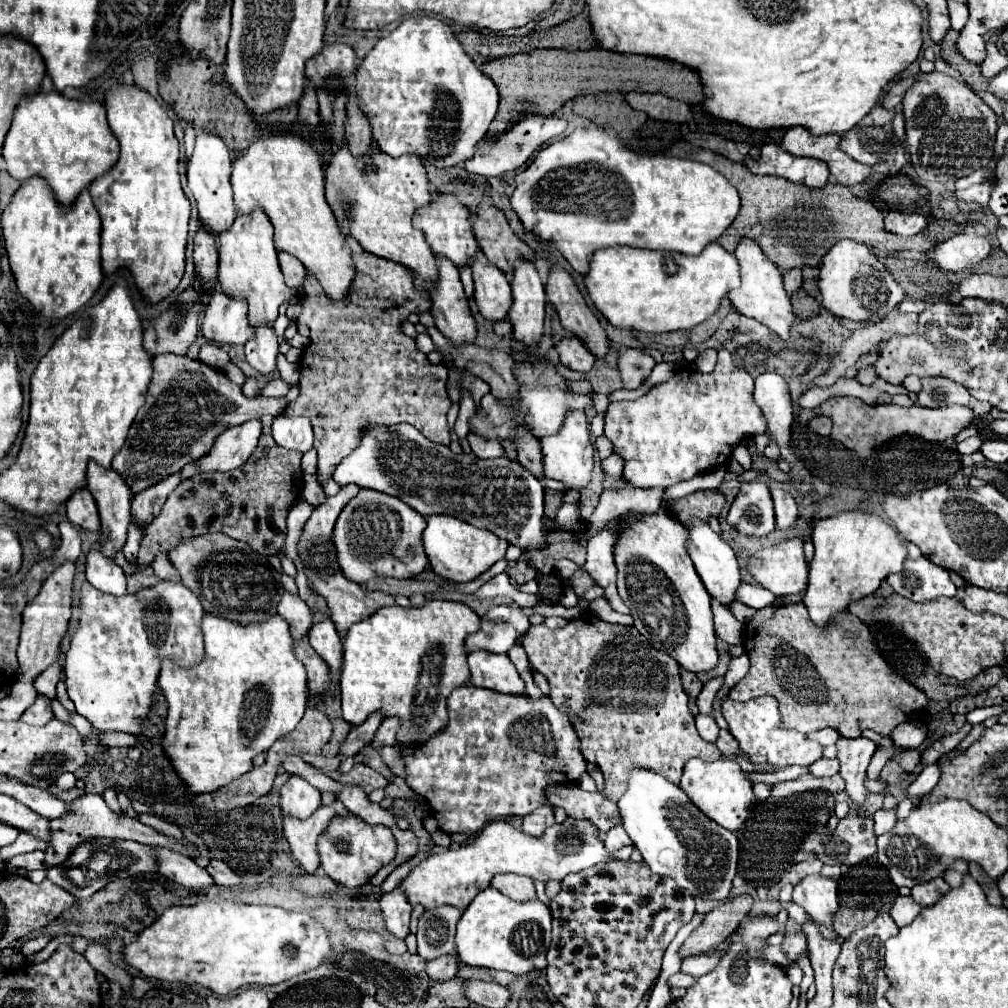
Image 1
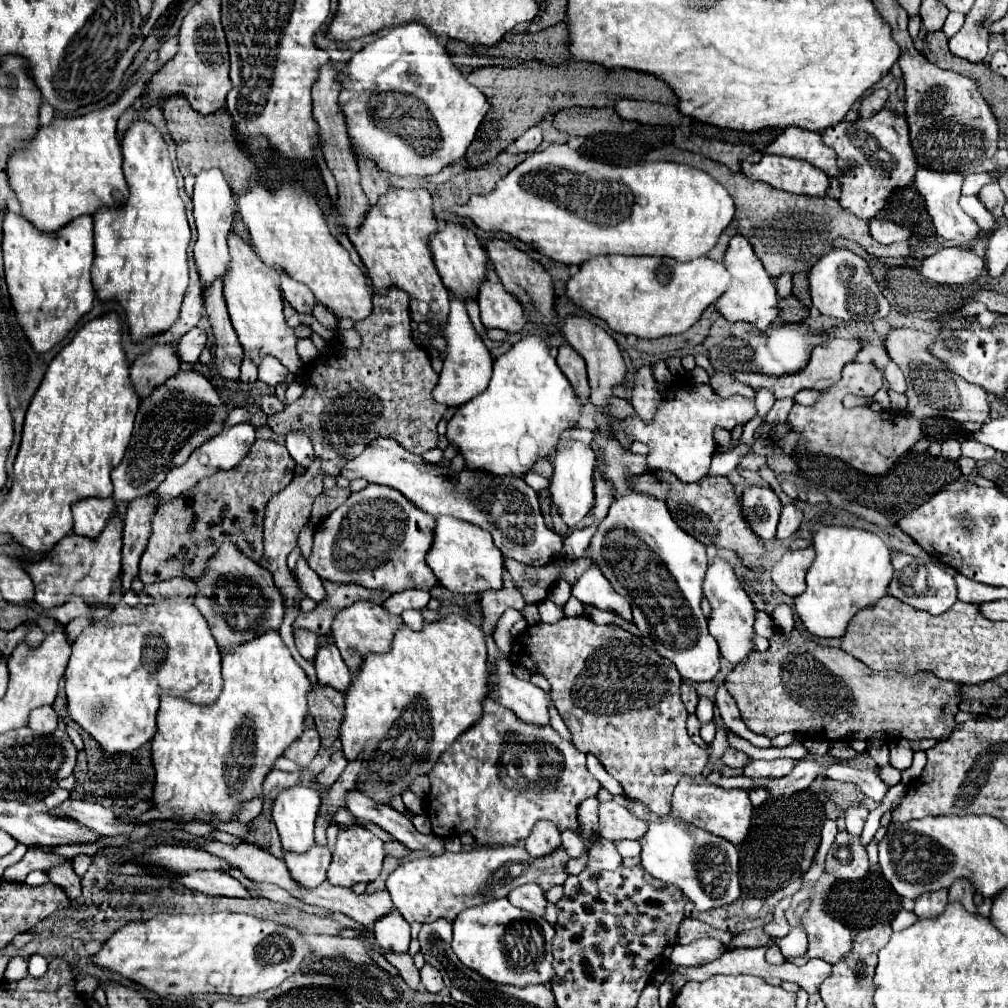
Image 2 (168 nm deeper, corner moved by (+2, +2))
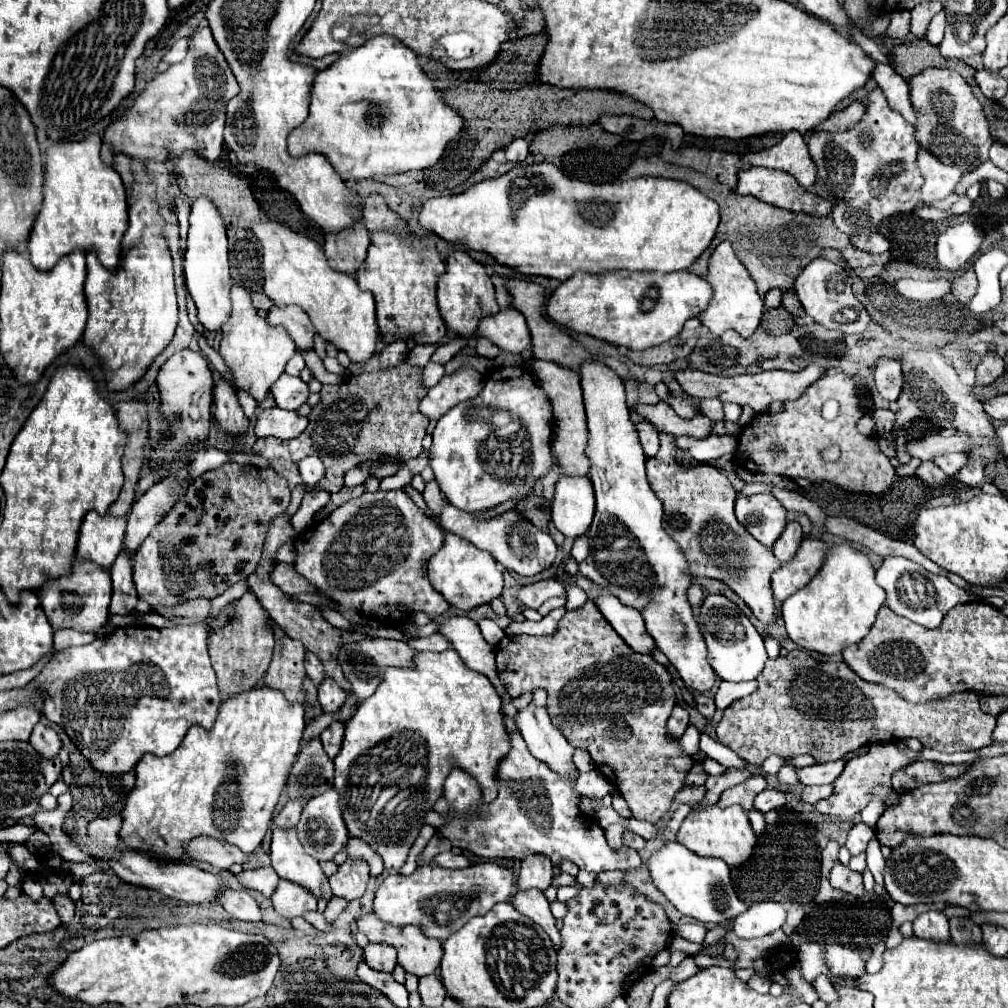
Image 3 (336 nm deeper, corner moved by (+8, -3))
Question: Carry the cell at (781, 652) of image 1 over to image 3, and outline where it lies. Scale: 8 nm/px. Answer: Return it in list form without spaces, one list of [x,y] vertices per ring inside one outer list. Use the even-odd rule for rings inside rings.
[[[804,650],[768,658],[756,682],[756,692],[734,700],[716,726],[718,740],[750,764],[762,764],[770,754],[780,758],[810,754],[818,762],[830,762],[866,744],[904,738],[916,738],[924,748],[946,754],[980,750],[992,744],[996,718],[980,710],[974,692],[914,704],[886,686],[858,678],[846,662],[836,662],[834,668],[834,662],[818,662]]]

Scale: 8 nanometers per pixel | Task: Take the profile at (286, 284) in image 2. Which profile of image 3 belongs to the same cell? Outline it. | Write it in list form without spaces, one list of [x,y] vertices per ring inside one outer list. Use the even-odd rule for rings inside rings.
[[[274,304],[268,312],[268,320],[270,320],[270,324],[284,326],[288,330],[288,334],[292,336],[292,340],[296,342],[298,350],[312,348],[312,338],[314,338],[316,330],[310,322],[310,316],[300,306]]]

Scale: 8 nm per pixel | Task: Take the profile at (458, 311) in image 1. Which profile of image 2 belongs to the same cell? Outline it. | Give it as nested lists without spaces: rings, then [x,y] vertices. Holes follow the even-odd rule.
[[[450,299],[450,317],[448,323],[444,327],[446,333],[446,359],[444,359],[444,369],[440,373],[440,381],[432,391],[434,401],[444,403],[448,407],[458,407],[466,401],[470,401],[472,397],[480,395],[488,383],[490,383],[490,375],[492,375],[492,357],[486,349],[486,345],[482,343],[482,339],[476,335],[470,317],[466,313],[466,307],[460,299]]]

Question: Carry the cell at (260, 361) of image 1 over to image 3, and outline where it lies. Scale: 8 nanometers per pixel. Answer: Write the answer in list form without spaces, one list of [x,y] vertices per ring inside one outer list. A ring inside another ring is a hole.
[[[282,374],[274,386],[270,388],[270,394],[274,396],[276,400],[276,406],[278,408],[284,408],[284,410],[296,410],[300,408],[306,398],[308,398],[308,386],[306,382],[302,382],[298,376],[290,376],[290,374]]]

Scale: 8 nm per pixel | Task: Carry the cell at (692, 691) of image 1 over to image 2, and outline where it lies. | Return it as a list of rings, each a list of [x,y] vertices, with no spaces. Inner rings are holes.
[[[682,683],[682,703],[684,703],[684,707],[686,707],[688,713],[694,713],[696,711],[698,695],[696,695],[696,691],[688,683]]]

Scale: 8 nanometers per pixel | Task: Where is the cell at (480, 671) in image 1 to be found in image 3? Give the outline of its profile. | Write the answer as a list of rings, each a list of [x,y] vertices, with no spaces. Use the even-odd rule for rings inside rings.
[[[530,702],[526,708],[516,712],[514,724],[532,756],[546,762],[558,774],[568,774],[574,768],[574,746],[570,746],[562,732],[558,732],[558,728],[550,722],[548,710],[544,706]]]

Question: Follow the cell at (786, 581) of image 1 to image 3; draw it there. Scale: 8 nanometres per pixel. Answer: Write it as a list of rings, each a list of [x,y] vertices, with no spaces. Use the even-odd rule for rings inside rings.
[[[804,538],[798,548],[798,554],[772,574],[772,592],[780,602],[784,602],[788,596],[798,592],[812,580],[812,576],[822,566],[824,550],[826,544],[822,540]]]

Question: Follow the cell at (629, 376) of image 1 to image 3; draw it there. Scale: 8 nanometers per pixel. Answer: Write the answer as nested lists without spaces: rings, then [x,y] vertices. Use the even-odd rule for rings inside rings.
[[[640,420],[636,424],[636,430],[638,430],[638,436],[640,436],[640,444],[644,448],[644,454],[648,458],[656,456],[656,452],[660,448],[660,440],[658,440],[658,430],[654,428],[654,424],[648,422],[648,420]]]

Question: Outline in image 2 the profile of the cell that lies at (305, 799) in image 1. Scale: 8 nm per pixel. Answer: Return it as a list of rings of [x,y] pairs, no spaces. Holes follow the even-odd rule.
[[[302,785],[284,789],[272,807],[272,821],[282,839],[282,851],[306,853],[314,845],[314,819],[320,795]]]

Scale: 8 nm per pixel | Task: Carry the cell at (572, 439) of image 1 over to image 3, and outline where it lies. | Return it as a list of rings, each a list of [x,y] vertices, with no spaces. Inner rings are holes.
[[[562,474],[552,500],[552,522],[570,538],[584,534],[594,518],[594,490],[586,476]]]

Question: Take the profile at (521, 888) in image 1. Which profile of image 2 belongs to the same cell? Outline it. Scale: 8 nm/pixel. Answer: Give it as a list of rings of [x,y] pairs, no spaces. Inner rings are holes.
[[[536,883],[512,889],[512,893],[508,895],[508,901],[514,907],[520,907],[520,909],[530,911],[530,913],[540,915],[540,917],[544,917],[546,905],[548,905],[548,901],[544,897],[544,889],[540,885],[536,885]]]

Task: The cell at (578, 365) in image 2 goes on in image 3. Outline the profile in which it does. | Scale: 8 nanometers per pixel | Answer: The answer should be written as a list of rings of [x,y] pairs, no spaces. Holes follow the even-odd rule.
[[[530,360],[528,362],[532,374],[536,376],[538,384],[548,392],[552,408],[554,408],[554,438],[552,438],[552,452],[558,456],[558,464],[564,470],[564,474],[570,476],[588,476],[590,462],[584,454],[586,448],[586,414],[582,404],[582,388],[580,388],[580,376],[578,372],[570,368],[562,368],[562,364],[546,362],[546,360]]]

